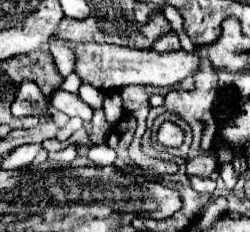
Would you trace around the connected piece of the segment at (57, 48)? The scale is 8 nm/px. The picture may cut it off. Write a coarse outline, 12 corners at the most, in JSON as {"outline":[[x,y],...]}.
{"outline":[[52,38],[50,52],[58,74],[64,78],[74,70],[74,52],[66,40]]}

